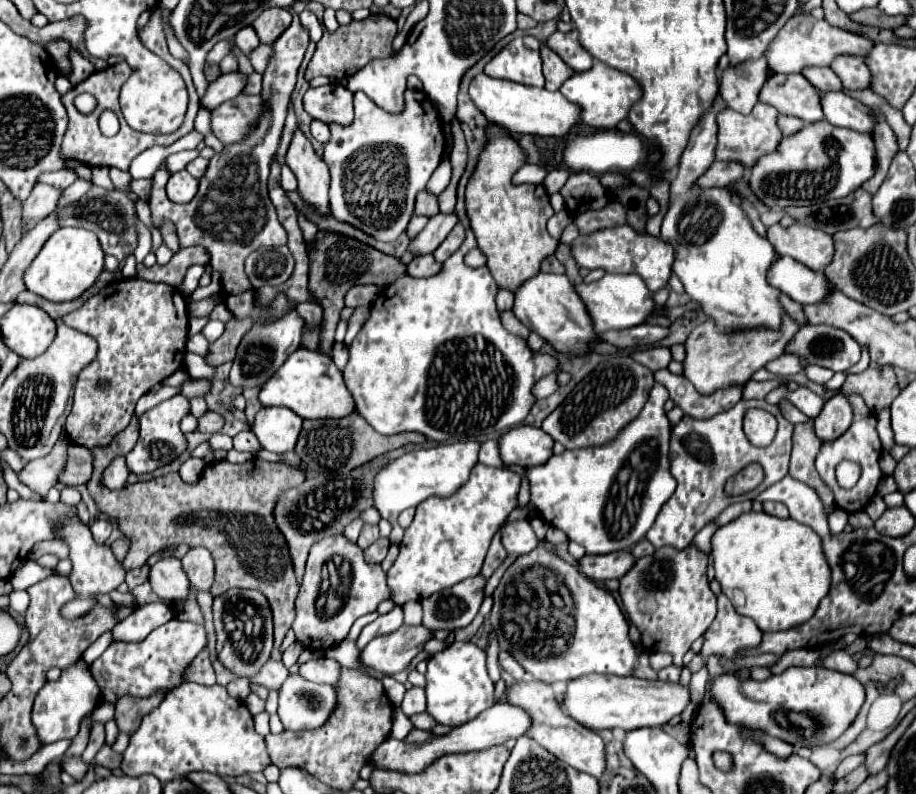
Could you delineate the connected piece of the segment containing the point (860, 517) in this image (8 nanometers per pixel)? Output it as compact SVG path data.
M865 511L851 513L851 515L849 515L849 523L851 523L855 529L859 529L859 527L863 527L863 529L867 529L867 527L873 527L873 521L869 519L869 515L867 515Z

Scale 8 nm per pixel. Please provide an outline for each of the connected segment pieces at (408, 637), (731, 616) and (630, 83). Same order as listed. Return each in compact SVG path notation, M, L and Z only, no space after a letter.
M423 625L407 627L375 637L365 651L361 653L361 661L383 673L399 673L409 665L409 661L421 651L423 643L431 639L431 631Z
M719 595L717 601L719 611L711 627L705 631L705 645L701 655L705 659L711 653L717 653L719 657L737 657L741 647L753 647L761 641L761 631L753 619L739 615L725 595Z
M595 61L593 69L583 71L583 73L575 73L573 77L569 77L569 81L565 81L565 85L561 85L559 89L571 103L581 105L583 109L583 123L597 127L597 129L615 129L619 121L627 119L631 107L641 99L643 91L639 87L639 83L617 69L607 67L601 61Z

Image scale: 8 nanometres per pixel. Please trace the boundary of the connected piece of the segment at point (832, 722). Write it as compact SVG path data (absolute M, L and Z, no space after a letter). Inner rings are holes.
M789 667L781 675L771 675L765 681L741 679L735 673L719 675L709 683L709 697L725 713L729 723L759 729L799 749L825 745L841 737L865 703L865 687L853 675L841 671Z

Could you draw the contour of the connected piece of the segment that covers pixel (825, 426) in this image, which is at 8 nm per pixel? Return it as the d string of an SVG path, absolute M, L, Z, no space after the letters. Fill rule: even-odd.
M837 393L825 403L823 411L815 419L815 433L821 441L833 441L849 429L851 421L853 421L853 407L847 395Z

